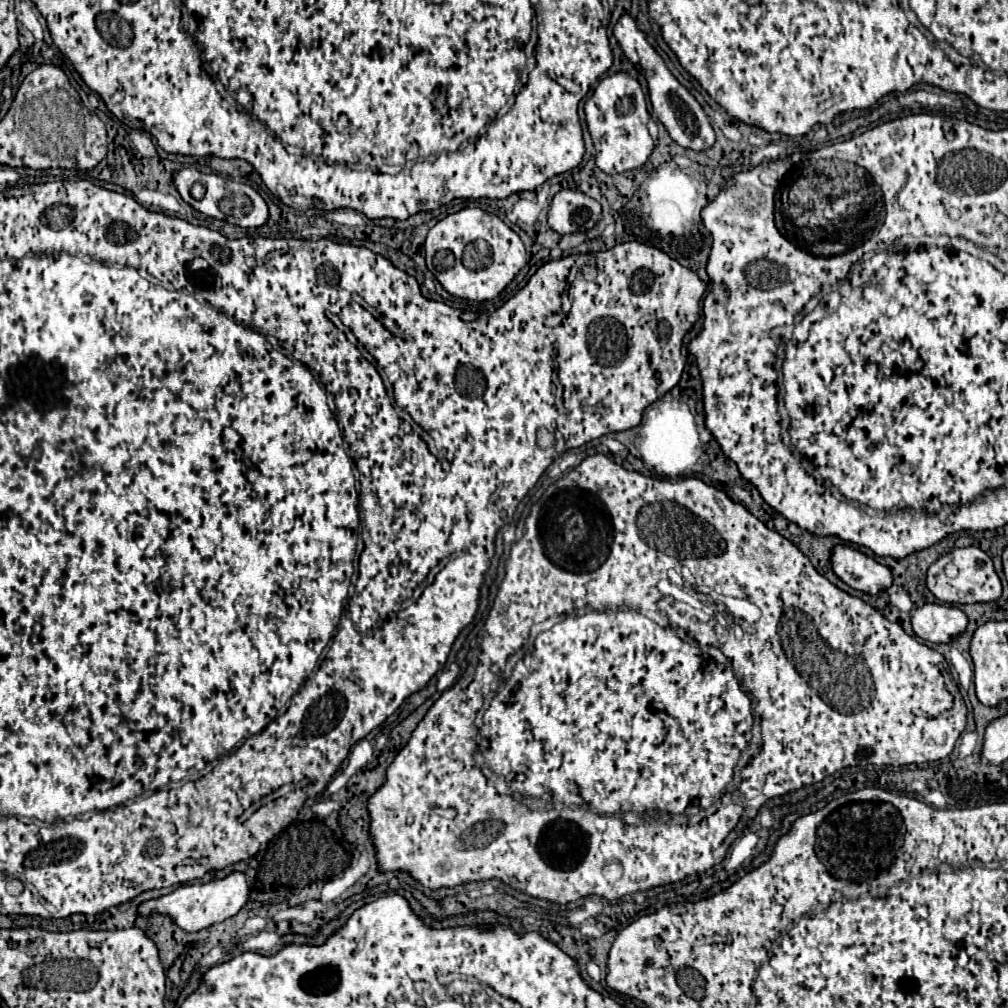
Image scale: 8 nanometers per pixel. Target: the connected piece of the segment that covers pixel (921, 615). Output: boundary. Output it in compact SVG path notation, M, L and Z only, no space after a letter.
M924 604L912 612L912 630L918 638L940 644L952 642L968 626L968 618L960 608L946 604Z

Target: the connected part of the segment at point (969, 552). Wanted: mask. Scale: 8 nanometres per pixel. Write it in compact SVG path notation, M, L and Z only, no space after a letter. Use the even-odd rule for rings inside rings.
M968 546L968 548L956 548L944 556L940 556L926 574L926 586L928 590L946 604L974 604L974 602L992 602L998 600L1002 594L1002 584L994 572L992 560L990 556L976 548L976 546ZM948 566L956 568L956 574L950 576L948 574Z

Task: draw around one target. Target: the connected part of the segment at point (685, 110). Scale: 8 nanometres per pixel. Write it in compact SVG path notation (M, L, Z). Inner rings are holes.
M624 14L616 28L614 28L614 36L620 42L624 54L628 56L628 60L646 76L648 82L648 92L650 92L650 102L652 102L652 110L658 116L658 120L664 124L664 128L668 130L670 138L690 150L702 152L714 146L714 130L710 126L710 118L706 116L706 112L702 110L702 106L696 102L696 98L672 76L672 72L666 68L664 60L660 58L660 54L650 46L650 42L646 40L644 32L636 26L634 18L630 14Z

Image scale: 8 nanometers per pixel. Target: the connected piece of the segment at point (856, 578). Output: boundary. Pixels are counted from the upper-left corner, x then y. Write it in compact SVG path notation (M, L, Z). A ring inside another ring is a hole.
M836 544L832 548L830 562L834 574L854 590L878 594L892 584L892 574L886 566L878 564L874 558L868 558L860 550L854 550L852 546Z

